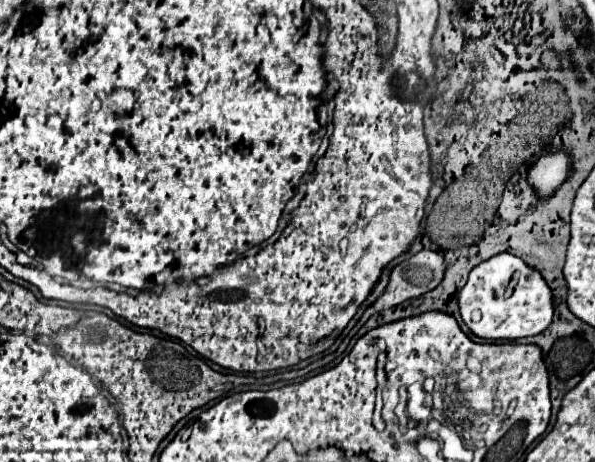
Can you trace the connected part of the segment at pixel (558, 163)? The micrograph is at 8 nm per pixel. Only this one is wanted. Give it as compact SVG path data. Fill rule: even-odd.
M561 151L555 155L543 155L531 169L529 169L529 183L541 195L547 199L553 195L553 191L567 179L569 175L569 157Z

